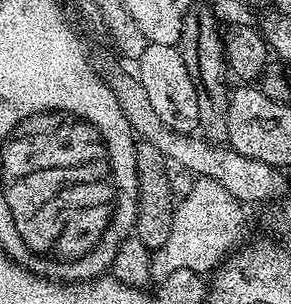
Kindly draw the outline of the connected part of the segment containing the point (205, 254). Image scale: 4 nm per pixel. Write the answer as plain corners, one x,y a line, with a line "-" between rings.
197,177
194,182
184,200
175,205
168,242
151,253
150,270
155,281
161,282
175,270
213,273
244,242
246,216
243,203
210,177

